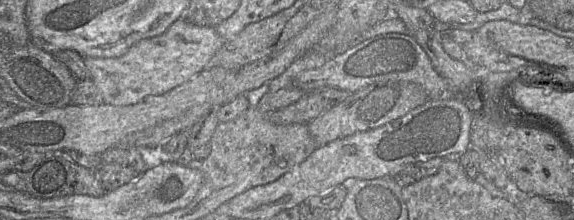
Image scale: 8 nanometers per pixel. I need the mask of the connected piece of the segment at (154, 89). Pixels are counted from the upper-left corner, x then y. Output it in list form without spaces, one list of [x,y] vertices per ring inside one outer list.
[[[178,19],[161,35],[137,42],[120,57],[85,57],[83,60],[90,73],[90,80],[102,94],[104,104],[128,106],[138,103],[149,96],[164,94],[203,71],[223,42],[224,40],[213,27],[199,26]]]

